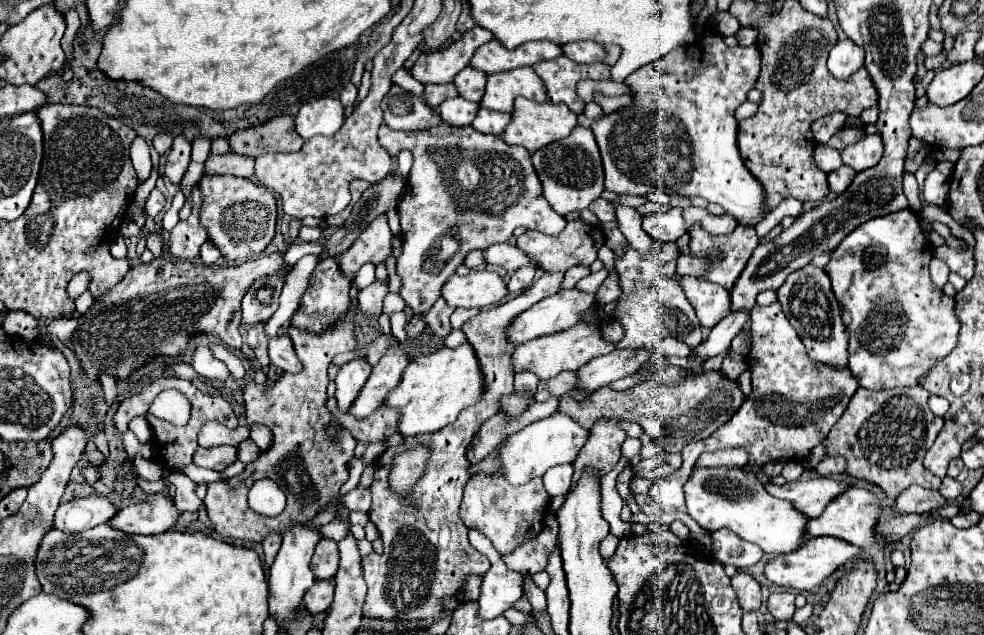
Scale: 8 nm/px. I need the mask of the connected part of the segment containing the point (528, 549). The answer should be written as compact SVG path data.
M549 512L544 520L543 533L537 539L531 539L529 543L523 543L505 565L513 571L535 575L539 571L545 571L549 555L557 549L557 519L554 513Z

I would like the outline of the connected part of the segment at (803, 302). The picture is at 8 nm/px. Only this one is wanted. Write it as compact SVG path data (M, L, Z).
M813 265L803 267L801 271L795 271L789 275L789 279L777 289L779 303L783 307L783 313L795 327L799 339L807 347L807 355L815 363L829 365L833 369L845 369L847 367L847 331L841 323L841 309L839 303L831 291L829 277L823 269L817 269Z

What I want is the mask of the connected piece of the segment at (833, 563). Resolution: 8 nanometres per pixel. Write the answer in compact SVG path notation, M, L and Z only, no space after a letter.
M813 537L801 551L795 551L793 555L777 555L773 561L765 565L765 577L779 585L779 587L791 587L797 591L811 591L819 587L831 573L835 573L845 563L855 561L861 555L861 547L855 547L843 539L837 537Z

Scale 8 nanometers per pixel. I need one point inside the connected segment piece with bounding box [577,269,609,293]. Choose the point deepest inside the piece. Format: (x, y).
(591, 283)

